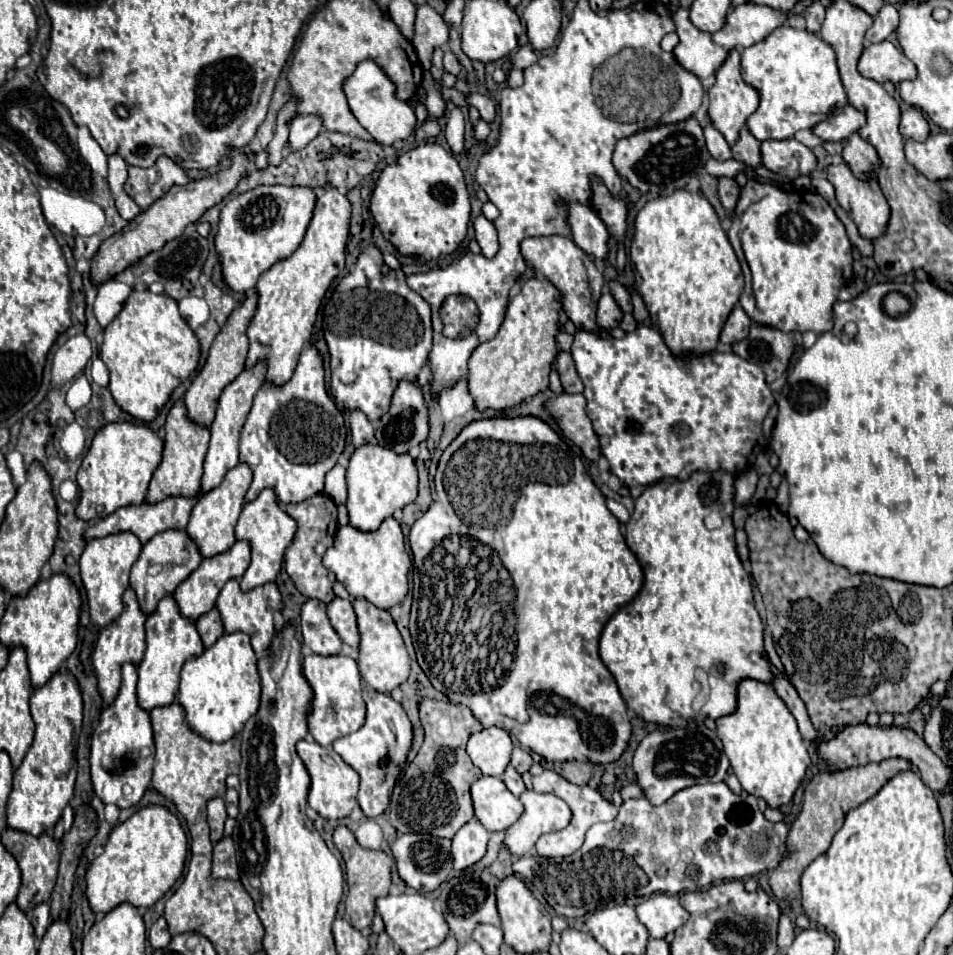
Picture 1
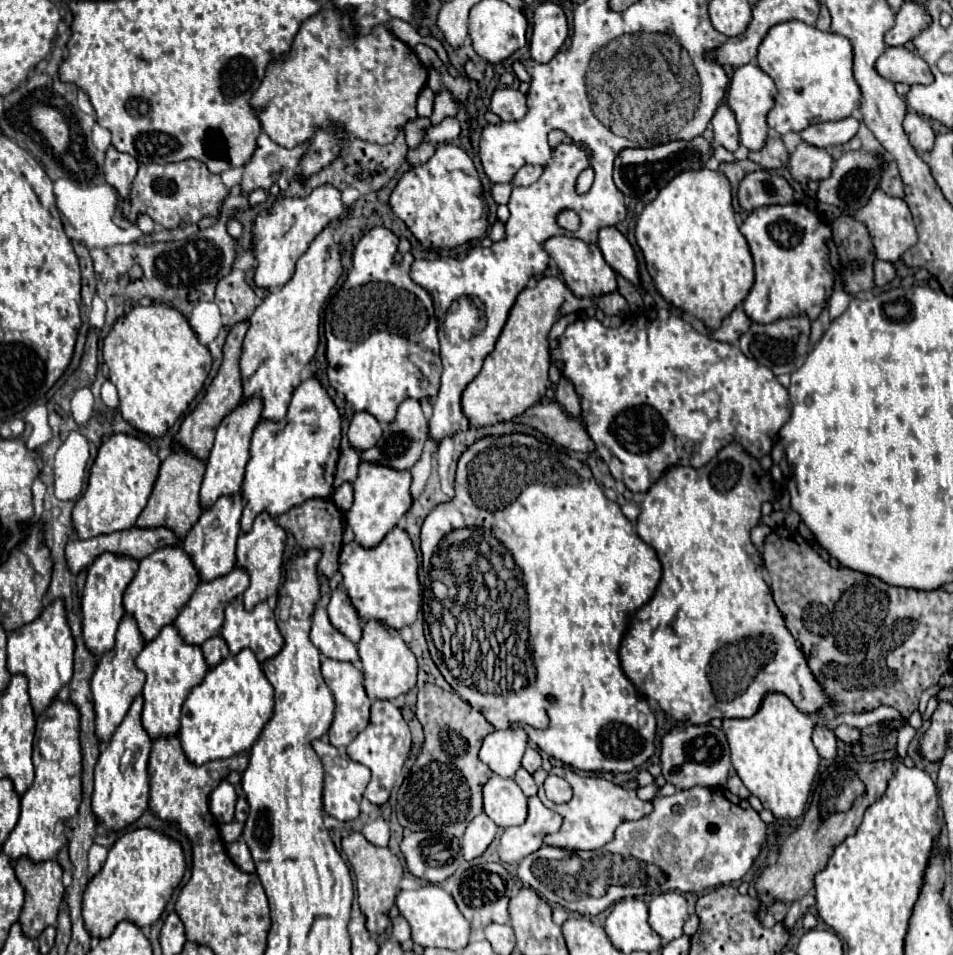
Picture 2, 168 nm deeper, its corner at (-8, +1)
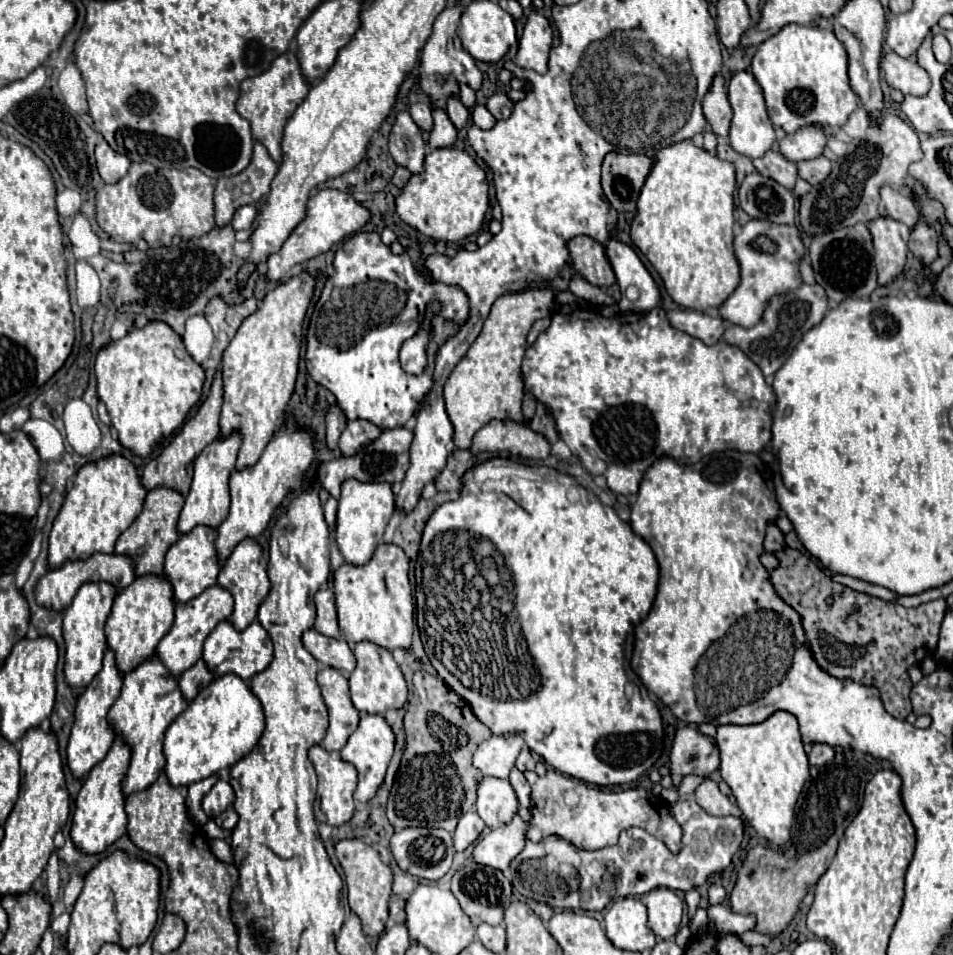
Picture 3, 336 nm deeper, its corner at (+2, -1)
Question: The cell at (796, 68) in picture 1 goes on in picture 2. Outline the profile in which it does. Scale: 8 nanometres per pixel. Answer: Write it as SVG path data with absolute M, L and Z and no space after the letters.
M800 20L776 24L758 46L758 66L776 84L776 102L766 122L782 136L818 122L848 118L860 106L860 88L852 76L852 46L840 34L822 32Z

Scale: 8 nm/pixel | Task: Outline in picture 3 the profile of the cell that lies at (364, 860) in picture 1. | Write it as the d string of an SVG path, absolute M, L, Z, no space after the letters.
M340 840L336 844L336 856L340 860L340 866L346 876L348 886L348 902L352 912L358 914L362 920L364 934L370 938L376 938L384 932L384 926L388 922L388 902L392 894L392 870L380 860L380 854L366 844L364 840Z

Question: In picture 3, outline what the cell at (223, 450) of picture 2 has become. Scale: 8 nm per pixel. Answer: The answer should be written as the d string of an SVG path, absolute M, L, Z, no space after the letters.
M230 434L226 440L214 440L206 450L198 456L194 464L194 478L190 492L186 496L184 508L180 512L180 522L178 522L178 534L184 536L196 526L208 526L208 528L218 528L230 508L230 492L228 492L228 478L234 470L236 456L240 450L242 438L238 434Z

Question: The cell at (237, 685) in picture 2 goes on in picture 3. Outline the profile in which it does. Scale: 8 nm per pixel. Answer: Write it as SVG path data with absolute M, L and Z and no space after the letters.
M234 674L216 678L206 686L166 730L164 774L172 786L190 786L208 776L226 772L250 754L264 730L264 714L246 682Z

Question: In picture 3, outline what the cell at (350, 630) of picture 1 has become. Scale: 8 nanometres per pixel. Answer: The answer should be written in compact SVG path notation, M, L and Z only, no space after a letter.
M322 588L316 594L316 624L314 628L330 638L342 638L342 632L338 628L336 618L336 606L334 606L334 592L330 588Z

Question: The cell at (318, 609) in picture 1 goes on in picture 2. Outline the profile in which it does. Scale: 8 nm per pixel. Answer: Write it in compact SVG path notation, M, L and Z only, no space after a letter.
M318 604L314 610L314 624L312 624L310 640L328 658L358 662L356 644L350 642L342 632L338 632L332 626L332 622L328 620L328 612L322 604Z

